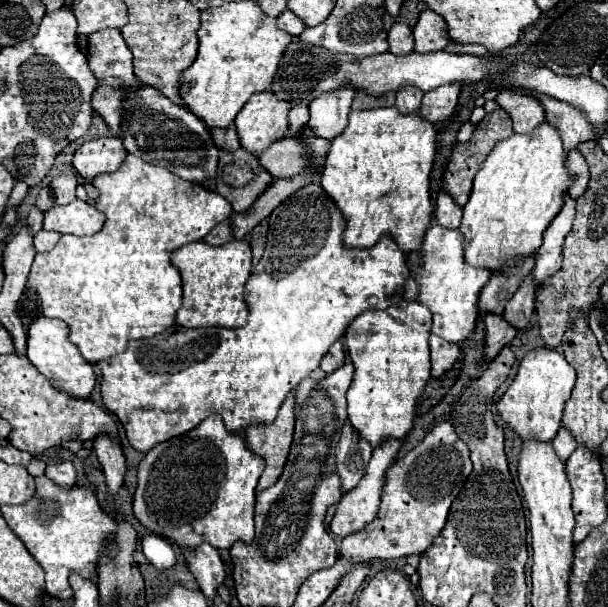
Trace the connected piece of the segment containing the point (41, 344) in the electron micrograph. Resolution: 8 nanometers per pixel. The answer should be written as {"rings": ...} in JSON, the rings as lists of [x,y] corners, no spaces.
{"rings":[[[38,318],[32,322],[30,330],[28,330],[28,360],[36,366],[36,370],[48,378],[48,382],[72,396],[72,398],[90,398],[94,386],[96,386],[96,374],[92,370],[92,364],[88,364],[78,350],[74,348],[74,344],[70,344],[68,340],[68,326],[62,320],[50,320],[50,318]]]}

